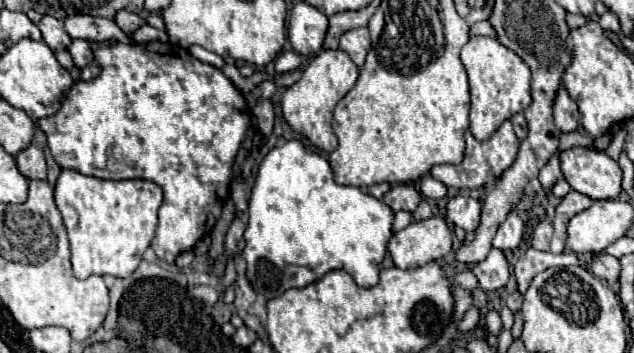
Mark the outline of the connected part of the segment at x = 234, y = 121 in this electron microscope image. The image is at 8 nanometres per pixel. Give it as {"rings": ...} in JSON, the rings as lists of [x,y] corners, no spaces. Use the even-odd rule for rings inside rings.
{"rings":[[[160,41],[134,45],[118,43],[96,49],[94,59],[102,67],[102,73],[92,81],[74,83],[60,111],[54,117],[40,119],[38,127],[46,133],[50,153],[60,167],[76,169],[82,175],[100,179],[140,177],[156,181],[164,189],[164,201],[158,209],[158,229],[152,249],[158,259],[174,263],[180,253],[190,251],[204,235],[208,235],[220,217],[230,191],[232,165],[250,125],[250,107],[220,69],[198,61],[182,47]],[[108,145],[116,145],[116,157],[126,161],[124,171],[110,173],[104,169]]]}

